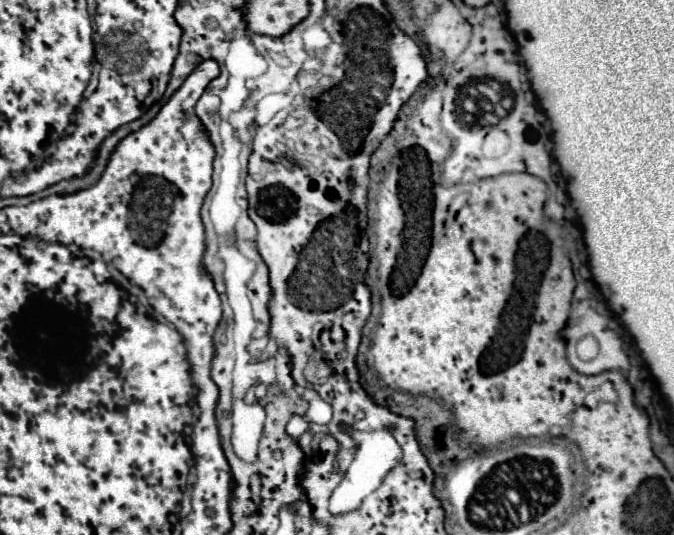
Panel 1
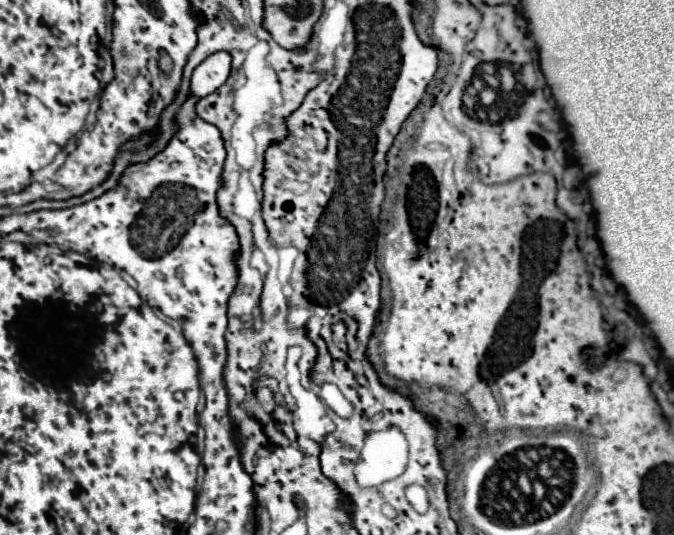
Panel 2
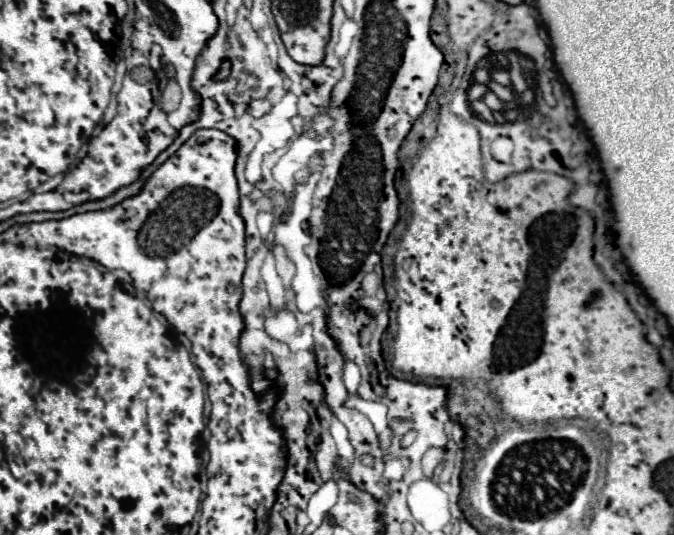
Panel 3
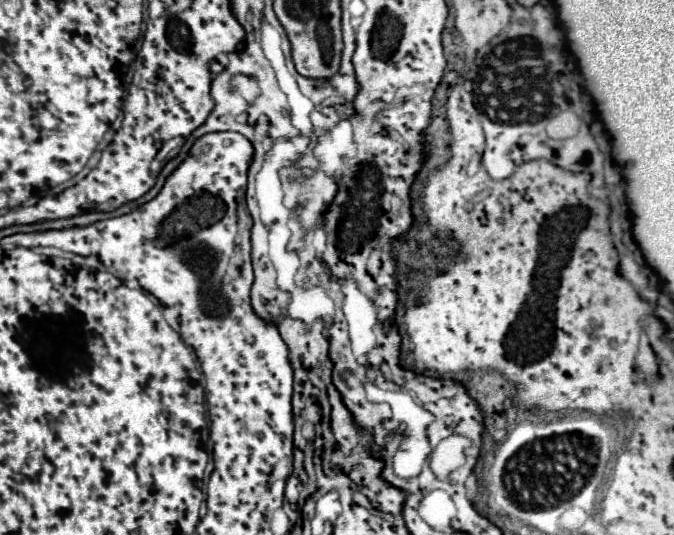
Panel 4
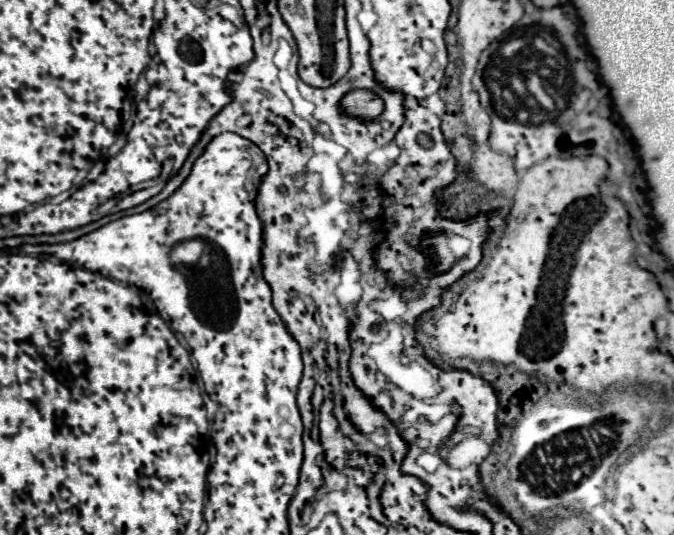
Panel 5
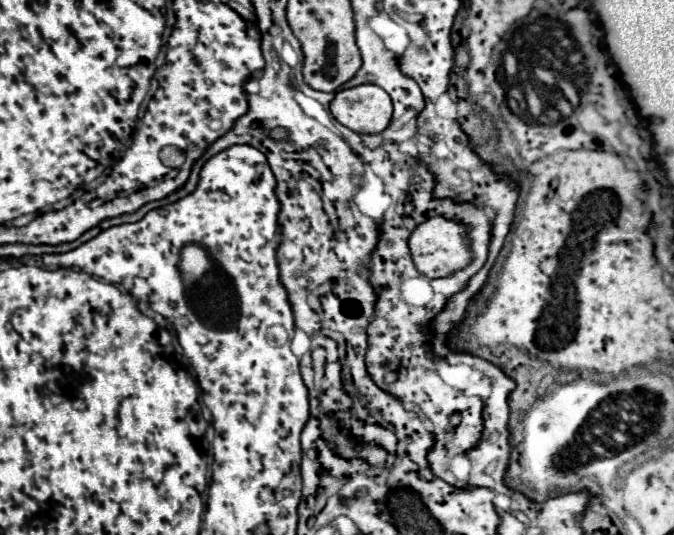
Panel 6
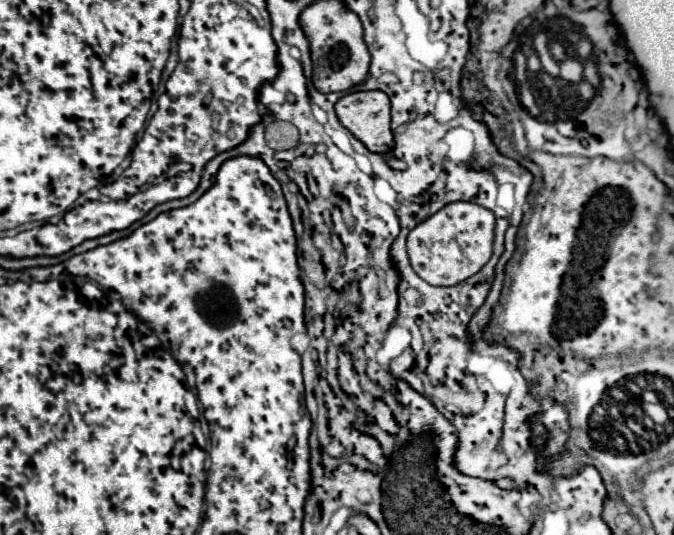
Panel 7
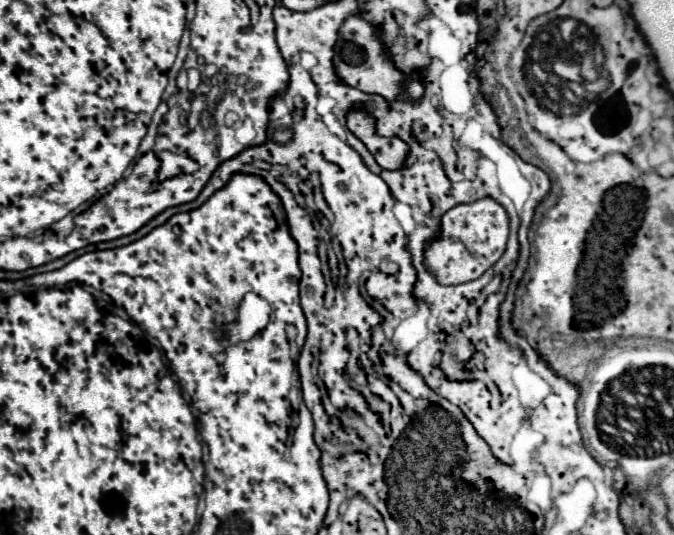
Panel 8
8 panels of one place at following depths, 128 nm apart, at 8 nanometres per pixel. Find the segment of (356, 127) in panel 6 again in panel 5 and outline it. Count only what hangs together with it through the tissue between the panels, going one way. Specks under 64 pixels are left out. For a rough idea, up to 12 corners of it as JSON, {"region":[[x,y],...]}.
{"region":[[366,88],[350,90],[340,112],[372,122],[384,112],[384,100]]}

